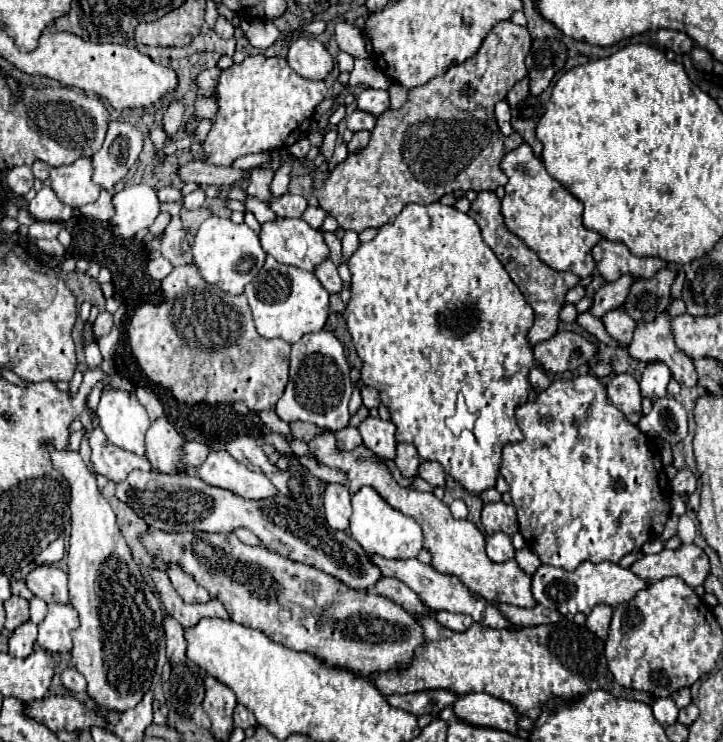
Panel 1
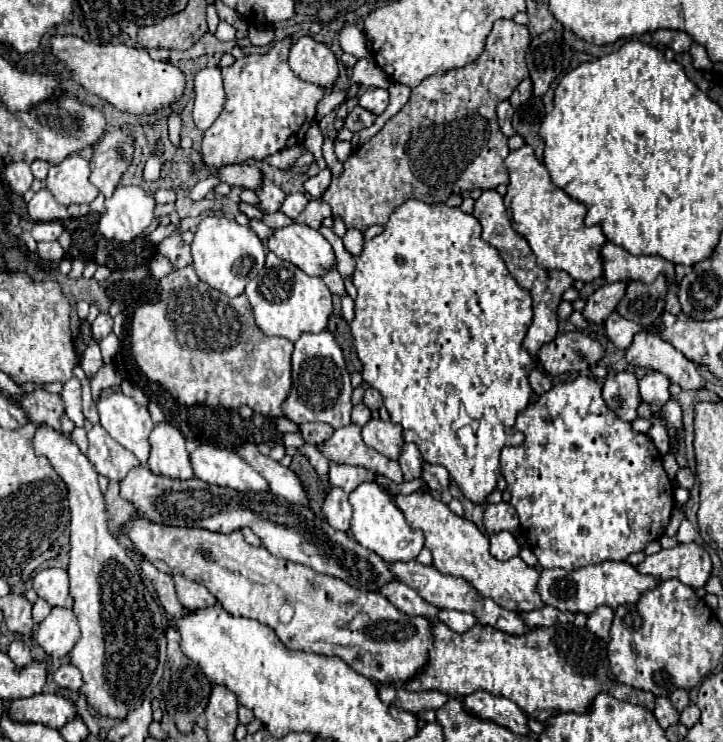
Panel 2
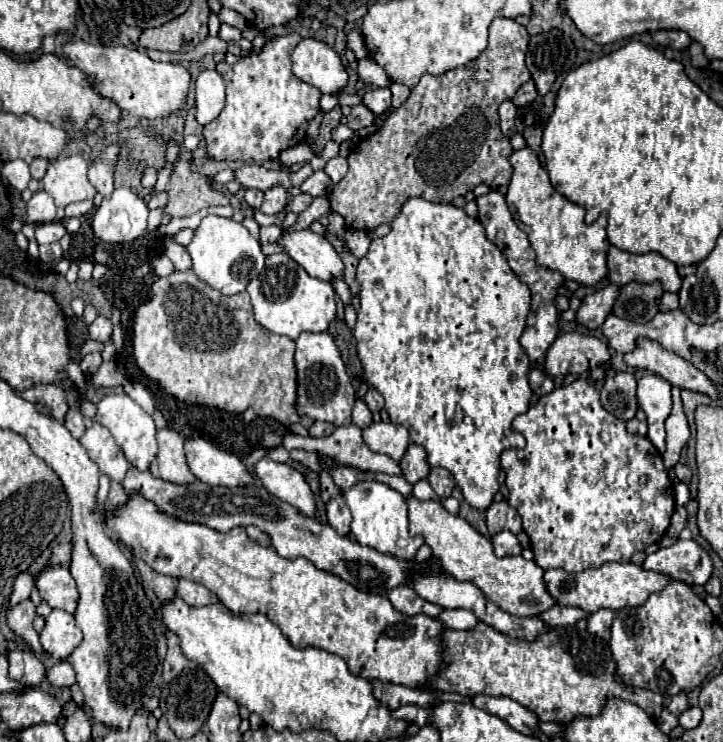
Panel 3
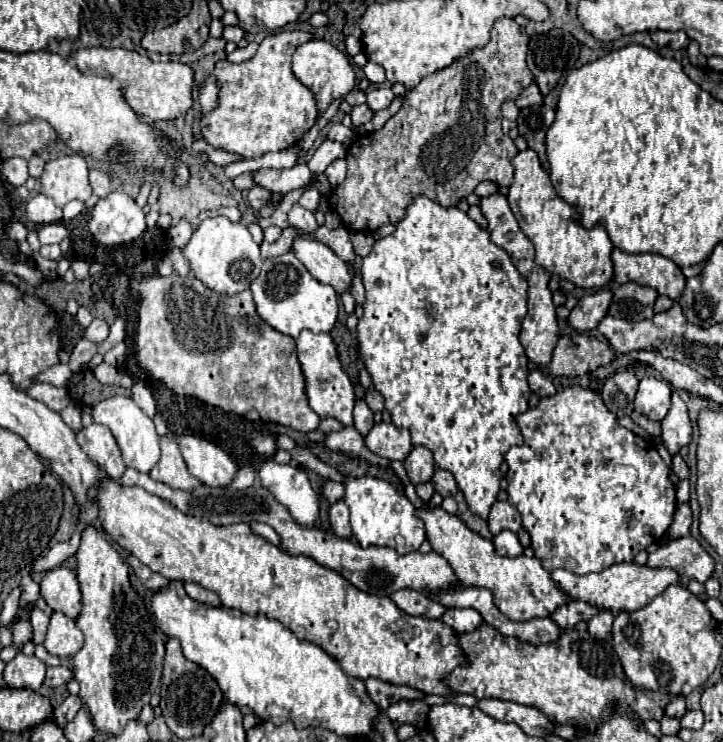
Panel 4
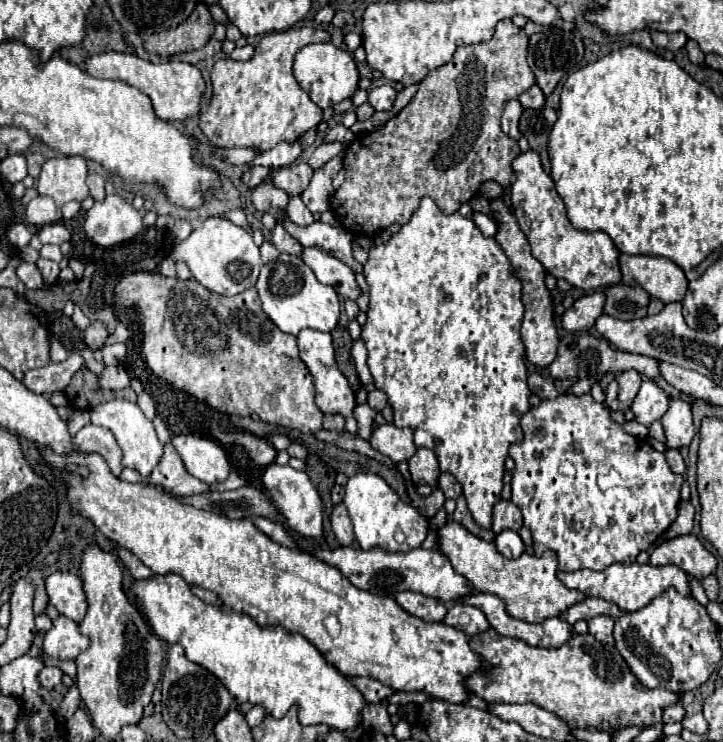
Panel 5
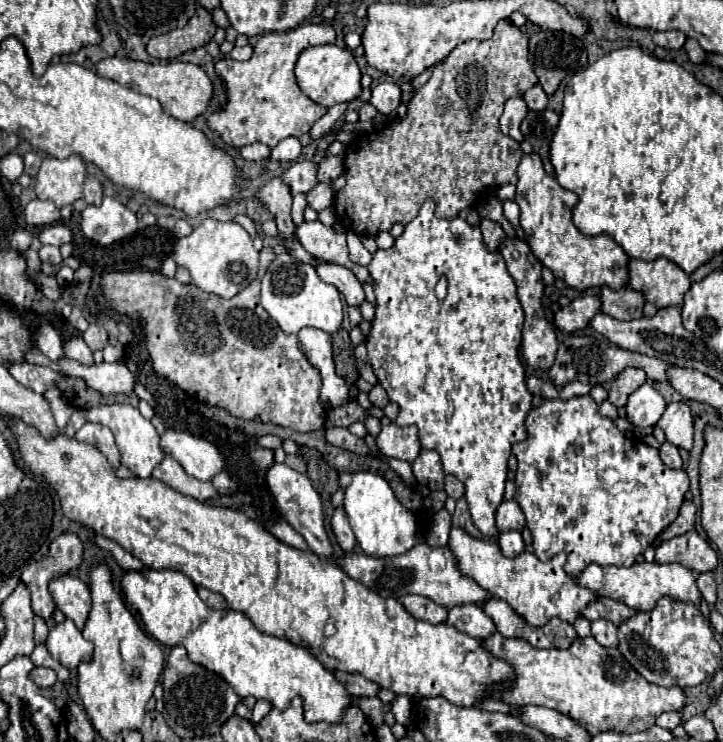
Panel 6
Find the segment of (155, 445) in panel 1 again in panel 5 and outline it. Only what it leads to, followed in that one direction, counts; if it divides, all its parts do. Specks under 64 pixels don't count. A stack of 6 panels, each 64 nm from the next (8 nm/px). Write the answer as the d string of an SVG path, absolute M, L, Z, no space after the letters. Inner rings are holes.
M172 444L164 446L164 456L154 468L154 472L150 474L150 482L156 486L162 486L164 490L170 490L176 496L194 496L210 490L208 484L188 474L188 470L184 468L184 462L180 460Z

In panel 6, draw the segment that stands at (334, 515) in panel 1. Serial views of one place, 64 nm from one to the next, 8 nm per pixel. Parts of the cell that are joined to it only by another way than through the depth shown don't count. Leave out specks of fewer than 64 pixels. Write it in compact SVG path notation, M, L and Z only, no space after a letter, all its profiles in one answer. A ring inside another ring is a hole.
M336 508L334 516L332 516L332 530L336 534L338 544L342 546L344 552L352 552L356 546L356 536L348 524L348 516L344 512L344 508Z

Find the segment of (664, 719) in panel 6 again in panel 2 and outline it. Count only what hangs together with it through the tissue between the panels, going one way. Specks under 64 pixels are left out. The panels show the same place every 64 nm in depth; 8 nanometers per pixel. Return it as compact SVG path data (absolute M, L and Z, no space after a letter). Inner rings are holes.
M676 690L676 692L672 692L670 702L672 702L672 706L674 706L678 712L682 712L682 710L684 710L684 708L690 704L688 692L686 692L686 690Z

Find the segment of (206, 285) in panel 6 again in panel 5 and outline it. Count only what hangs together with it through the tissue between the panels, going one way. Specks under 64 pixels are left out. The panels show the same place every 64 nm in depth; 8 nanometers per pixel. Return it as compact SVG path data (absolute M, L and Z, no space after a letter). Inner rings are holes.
M206 218L200 228L196 228L174 248L172 260L184 262L198 284L222 296L236 296L254 286L262 268L260 252L252 240L252 234L226 218Z

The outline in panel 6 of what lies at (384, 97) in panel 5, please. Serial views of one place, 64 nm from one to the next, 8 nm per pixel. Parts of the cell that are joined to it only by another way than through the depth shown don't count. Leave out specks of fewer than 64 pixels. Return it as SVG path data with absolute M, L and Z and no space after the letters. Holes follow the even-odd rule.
M380 82L374 90L372 90L372 98L370 104L376 106L376 110L384 116L392 114L402 98L402 90L396 82Z

